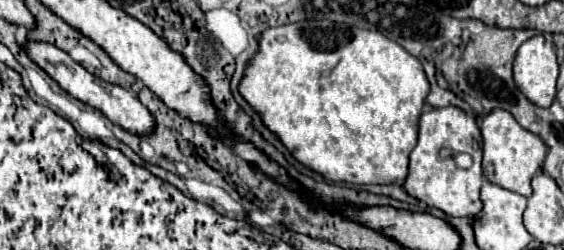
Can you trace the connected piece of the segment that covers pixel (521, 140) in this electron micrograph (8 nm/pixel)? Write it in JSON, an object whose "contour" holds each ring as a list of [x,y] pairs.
{"contour":[[[498,108],[482,118],[480,130],[484,138],[484,178],[506,190],[518,192],[522,196],[532,196],[530,182],[542,168],[544,158],[548,154],[548,146],[544,144],[544,140],[538,134],[532,134],[526,128],[522,128],[510,112]]]}

